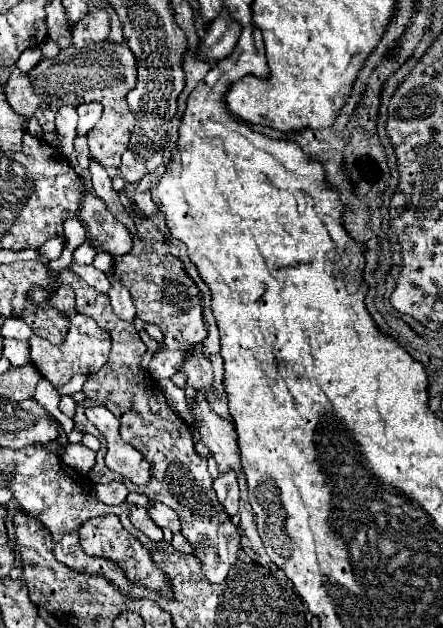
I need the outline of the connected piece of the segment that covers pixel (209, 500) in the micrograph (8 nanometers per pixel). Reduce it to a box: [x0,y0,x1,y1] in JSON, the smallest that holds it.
[59,268,241,584]

